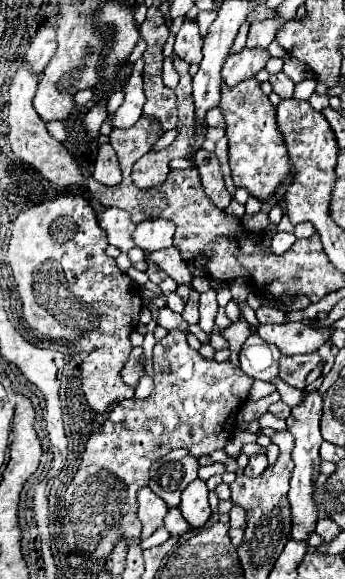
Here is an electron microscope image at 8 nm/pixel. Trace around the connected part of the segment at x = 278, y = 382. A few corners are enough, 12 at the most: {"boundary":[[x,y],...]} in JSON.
{"boundary":[[279,376],[271,380],[282,400],[291,408],[302,402],[303,391]]}

